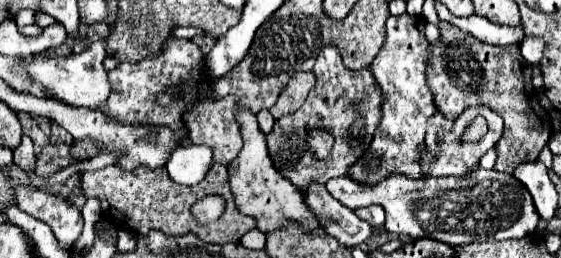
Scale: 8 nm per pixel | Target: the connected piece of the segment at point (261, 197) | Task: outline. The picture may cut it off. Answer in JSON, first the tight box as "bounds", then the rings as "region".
{"bounds":[229,109,319,233],"region":[[[237,109],[235,111],[235,121],[241,127],[243,135],[243,149],[235,161],[231,161],[229,167],[229,185],[237,203],[237,209],[245,215],[257,217],[257,229],[263,233],[281,229],[287,225],[287,221],[297,221],[305,229],[319,227],[319,221],[315,221],[315,213],[305,203],[305,197],[293,189],[293,185],[273,167],[273,161],[267,153],[267,143],[265,143],[265,133],[259,129],[257,115],[251,109]]]}

